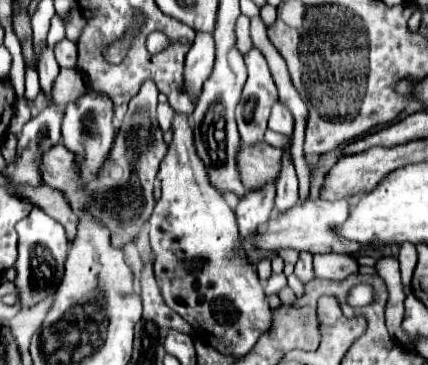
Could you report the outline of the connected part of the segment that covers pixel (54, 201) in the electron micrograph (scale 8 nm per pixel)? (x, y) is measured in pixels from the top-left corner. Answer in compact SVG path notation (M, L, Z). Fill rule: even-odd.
M40 186L36 190L18 190L20 196L28 196L34 204L42 206L46 210L46 214L50 214L54 220L58 220L68 234L68 240L72 242L76 238L78 232L78 216L74 214L74 210L70 210L64 194L60 190L54 190L50 186Z

